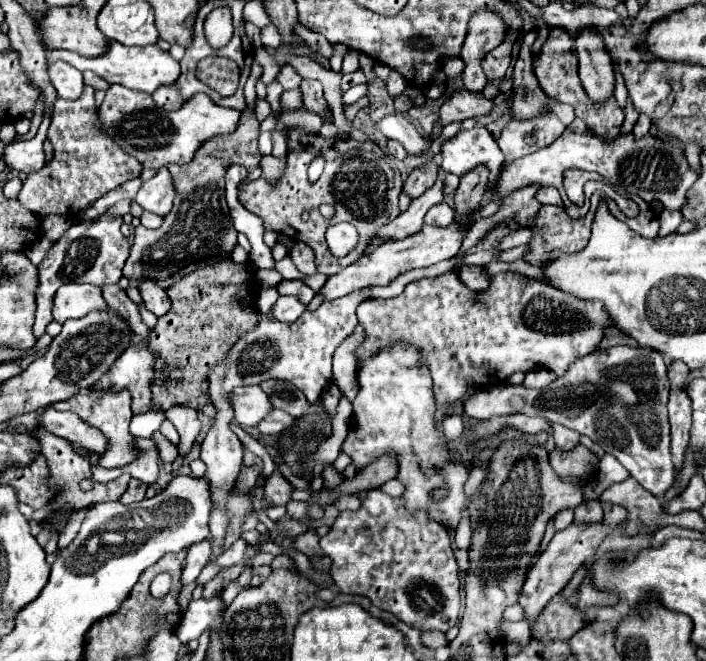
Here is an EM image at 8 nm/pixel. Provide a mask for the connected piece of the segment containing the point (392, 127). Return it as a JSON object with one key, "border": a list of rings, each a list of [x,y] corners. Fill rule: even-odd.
{"border":[[[394,113],[394,115],[386,115],[384,119],[380,119],[376,123],[378,131],[386,137],[386,139],[396,139],[400,141],[410,155],[418,155],[424,149],[428,149],[430,141],[424,141],[418,131],[414,129],[414,125],[402,115],[402,113]]]}

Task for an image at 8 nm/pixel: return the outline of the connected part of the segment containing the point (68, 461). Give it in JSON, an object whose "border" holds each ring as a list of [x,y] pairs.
{"border":[[[40,427],[34,429],[32,433],[40,445],[42,445],[42,455],[46,457],[48,461],[48,469],[50,469],[50,477],[48,477],[48,487],[54,489],[54,495],[50,499],[50,511],[48,515],[54,515],[62,509],[70,509],[70,511],[76,511],[76,509],[88,509],[88,507],[94,507],[98,503],[106,503],[106,501],[120,501],[120,497],[124,495],[126,487],[128,487],[128,481],[130,481],[130,475],[120,475],[118,479],[110,481],[110,483],[92,483],[92,489],[90,491],[82,491],[80,489],[80,481],[82,479],[92,479],[92,473],[90,473],[90,465],[88,465],[88,459],[86,457],[80,457],[74,449],[72,449],[72,443],[68,439],[60,439],[56,435],[48,435],[48,431],[40,431]]]}

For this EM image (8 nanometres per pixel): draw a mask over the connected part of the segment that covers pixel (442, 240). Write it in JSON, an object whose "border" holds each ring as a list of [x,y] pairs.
{"border":[[[454,221],[452,227],[432,227],[432,225],[424,225],[418,233],[400,239],[396,243],[384,243],[378,245],[376,249],[364,253],[356,263],[348,265],[344,271],[340,271],[338,275],[332,275],[326,285],[320,289],[320,293],[328,299],[352,293],[356,289],[366,289],[366,287],[374,287],[374,285],[388,285],[390,281],[394,281],[400,273],[406,273],[410,269],[416,267],[428,267],[434,263],[440,263],[444,259],[452,259],[462,245],[466,231],[464,227],[460,227],[460,223]]]}

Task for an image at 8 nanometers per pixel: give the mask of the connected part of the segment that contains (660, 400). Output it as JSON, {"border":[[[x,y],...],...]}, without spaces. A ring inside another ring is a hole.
{"border":[[[620,345],[578,359],[568,369],[568,375],[558,377],[544,389],[528,389],[524,385],[480,389],[464,403],[464,413],[478,421],[516,413],[544,415],[550,423],[560,423],[580,435],[588,435],[606,453],[614,455],[644,489],[660,495],[674,483],[666,413],[668,395],[668,365],[662,355],[656,349]]]}

